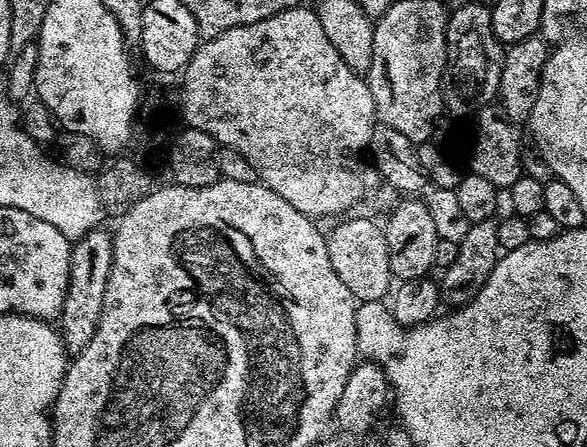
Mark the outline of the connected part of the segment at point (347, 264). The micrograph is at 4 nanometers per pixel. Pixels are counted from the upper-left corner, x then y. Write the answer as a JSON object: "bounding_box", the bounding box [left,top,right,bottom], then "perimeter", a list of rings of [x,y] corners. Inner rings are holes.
{"bounding_box":[325,219,395,303],"perimeter":[[[345,219],[333,232],[328,232],[325,248],[329,254],[327,260],[328,270],[336,273],[339,281],[343,281],[343,285],[347,285],[347,289],[351,289],[354,299],[362,303],[375,303],[386,298],[384,295],[388,293],[389,286],[391,286],[391,291],[395,278],[392,273],[389,254],[387,253],[385,229],[380,222],[376,223],[373,219]]]}

